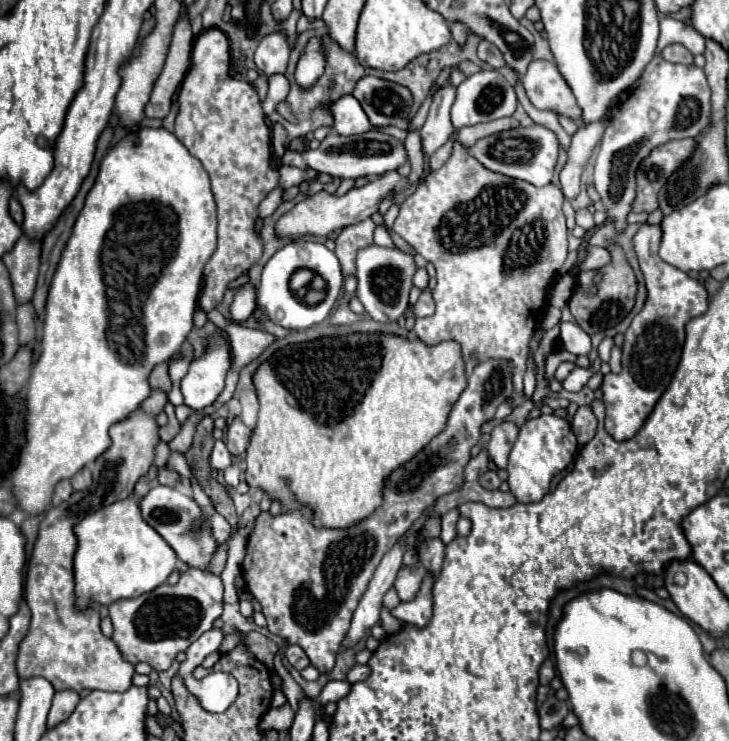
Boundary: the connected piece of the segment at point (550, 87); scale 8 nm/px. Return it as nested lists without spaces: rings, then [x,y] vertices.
[[[533,60],[527,72],[521,76],[525,92],[531,104],[539,110],[553,110],[565,114],[571,120],[579,120],[579,106],[575,106],[575,96],[557,66],[547,60]]]

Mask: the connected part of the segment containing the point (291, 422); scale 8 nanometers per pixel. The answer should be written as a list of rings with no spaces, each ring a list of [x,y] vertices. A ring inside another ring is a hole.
[[[351,334],[341,338],[321,338],[307,344],[297,346],[285,346],[273,354],[273,358],[265,364],[261,364],[255,372],[255,388],[259,396],[259,420],[253,430],[247,456],[245,456],[245,478],[247,484],[253,488],[261,488],[269,494],[271,500],[281,502],[283,510],[299,510],[303,506],[311,508],[313,516],[311,522],[315,528],[351,528],[357,522],[369,518],[381,504],[383,504],[383,486],[385,480],[393,470],[397,470],[401,464],[409,462],[415,454],[419,454],[439,432],[445,430],[447,418],[455,402],[459,400],[459,394],[465,390],[465,364],[461,360],[461,350],[457,342],[441,342],[439,346],[423,346],[419,340],[405,340],[399,336],[389,334]],[[297,498],[321,498],[317,504],[301,504]]]

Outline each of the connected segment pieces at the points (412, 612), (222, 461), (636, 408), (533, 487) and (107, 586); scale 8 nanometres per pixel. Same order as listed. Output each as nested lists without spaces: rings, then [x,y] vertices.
[[[427,572],[423,584],[421,584],[421,590],[417,592],[415,600],[413,602],[401,602],[397,608],[391,610],[391,614],[395,618],[399,618],[401,622],[407,622],[407,624],[415,624],[419,628],[423,628],[429,618],[431,618],[431,606],[433,606],[433,596],[431,596],[431,590],[433,590],[433,582],[435,582],[435,576],[431,572]]]
[[[219,440],[213,446],[213,452],[209,456],[209,466],[211,466],[211,470],[225,470],[227,466],[231,466],[231,454],[223,440]]]
[[[643,222],[637,230],[633,244],[647,282],[647,302],[643,310],[633,318],[623,342],[623,370],[619,374],[603,376],[603,404],[607,410],[605,430],[615,440],[627,440],[643,426],[645,418],[653,410],[655,402],[669,386],[669,380],[677,368],[681,348],[685,342],[685,324],[693,316],[707,312],[709,296],[699,280],[693,280],[679,268],[663,262],[657,256],[661,244],[661,224]]]
[[[541,414],[535,420],[527,420],[519,430],[519,438],[513,444],[507,464],[507,472],[509,472],[507,484],[515,494],[517,502],[539,502],[549,492],[553,476],[563,472],[573,462],[575,454],[577,454],[577,438],[571,430],[571,422],[555,414],[547,414],[547,416]]]
[[[133,498],[105,506],[75,526],[75,590],[81,608],[89,604],[111,604],[119,598],[137,598],[161,586],[175,570],[177,556],[143,520]]]

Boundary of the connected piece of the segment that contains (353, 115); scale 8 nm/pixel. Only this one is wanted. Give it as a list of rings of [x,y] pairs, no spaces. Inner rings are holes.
[[[345,94],[329,106],[329,112],[335,120],[335,132],[341,136],[363,134],[371,128],[367,114],[363,112],[359,100],[353,94]]]

